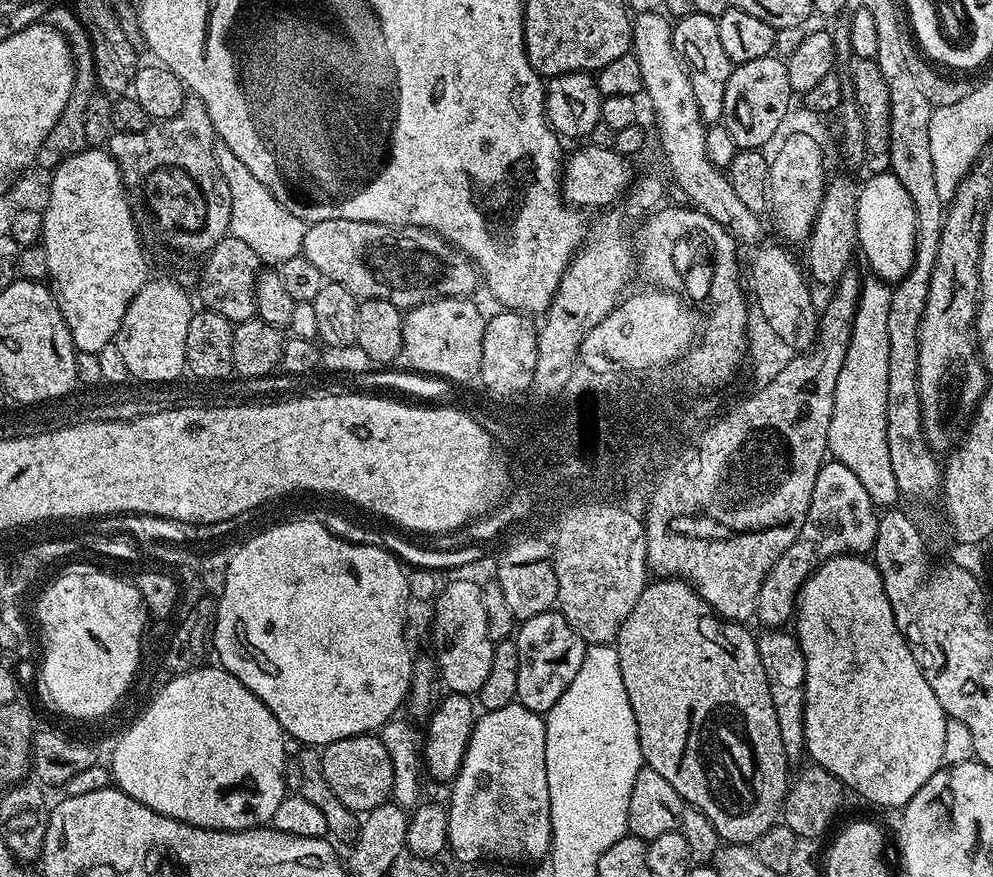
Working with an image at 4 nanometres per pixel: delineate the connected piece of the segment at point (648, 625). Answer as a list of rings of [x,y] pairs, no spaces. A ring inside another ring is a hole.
[[[660,578],[655,582],[649,583],[642,590],[642,594],[638,598],[638,602],[634,606],[634,610],[630,610],[630,614],[622,622],[622,626],[618,630],[616,635],[616,643],[614,645],[616,653],[618,654],[618,662],[620,663],[620,669],[622,670],[622,682],[626,686],[626,694],[628,695],[628,701],[630,706],[634,710],[634,718],[636,719],[636,725],[638,726],[638,738],[640,739],[640,753],[644,755],[644,764],[647,767],[658,770],[658,774],[662,774],[662,778],[666,778],[666,782],[670,782],[670,786],[674,786],[674,790],[678,790],[680,797],[684,799],[685,805],[697,808],[702,814],[706,816],[713,824],[714,830],[717,832],[721,841],[729,844],[745,844],[755,845],[758,838],[762,838],[762,834],[766,834],[766,830],[770,830],[770,826],[777,823],[778,817],[781,815],[784,807],[784,796],[788,792],[788,785],[790,783],[790,772],[788,776],[788,767],[790,767],[790,761],[788,755],[784,752],[782,746],[782,733],[778,731],[778,718],[774,714],[774,702],[770,698],[770,686],[766,682],[766,674],[762,670],[762,658],[758,658],[758,646],[756,645],[756,636],[753,633],[748,633],[743,623],[733,622],[731,620],[725,620],[715,614],[711,606],[701,598],[696,589],[691,584],[679,579],[679,578]]]

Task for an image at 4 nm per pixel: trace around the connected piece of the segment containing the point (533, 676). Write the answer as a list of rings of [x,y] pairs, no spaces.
[[[549,610],[523,621],[515,629],[514,639],[518,646],[518,690],[516,700],[532,712],[546,714],[566,694],[574,674],[582,670],[584,639],[566,622],[558,610]]]

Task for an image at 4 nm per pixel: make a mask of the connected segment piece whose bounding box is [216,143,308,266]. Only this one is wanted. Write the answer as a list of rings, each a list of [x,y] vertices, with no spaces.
[[[217,143],[216,161],[222,170],[222,178],[226,178],[226,186],[230,186],[230,226],[229,233],[234,238],[242,238],[258,254],[261,262],[268,266],[279,266],[286,262],[286,258],[294,258],[301,255],[304,250],[304,235],[308,229],[302,218],[290,214],[250,169],[236,157],[230,150],[230,146]]]

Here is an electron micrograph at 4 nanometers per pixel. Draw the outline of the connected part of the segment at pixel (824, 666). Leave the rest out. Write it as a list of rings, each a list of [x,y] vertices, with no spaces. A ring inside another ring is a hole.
[[[860,554],[851,556],[835,556],[833,560],[821,564],[811,576],[808,577],[804,587],[800,589],[798,607],[794,613],[794,635],[800,641],[800,649],[806,658],[806,682],[804,683],[804,746],[807,755],[812,755],[813,765],[826,769],[834,774],[844,785],[845,789],[857,792],[864,800],[872,804],[881,804],[884,808],[903,809],[904,805],[926,786],[926,782],[936,772],[939,772],[944,759],[942,758],[942,745],[946,738],[946,722],[938,698],[934,698],[934,690],[930,690],[930,682],[922,674],[918,662],[914,662],[912,648],[908,640],[898,630],[898,622],[894,618],[894,610],[890,606],[890,598],[886,598],[884,583],[880,572],[871,559]]]

